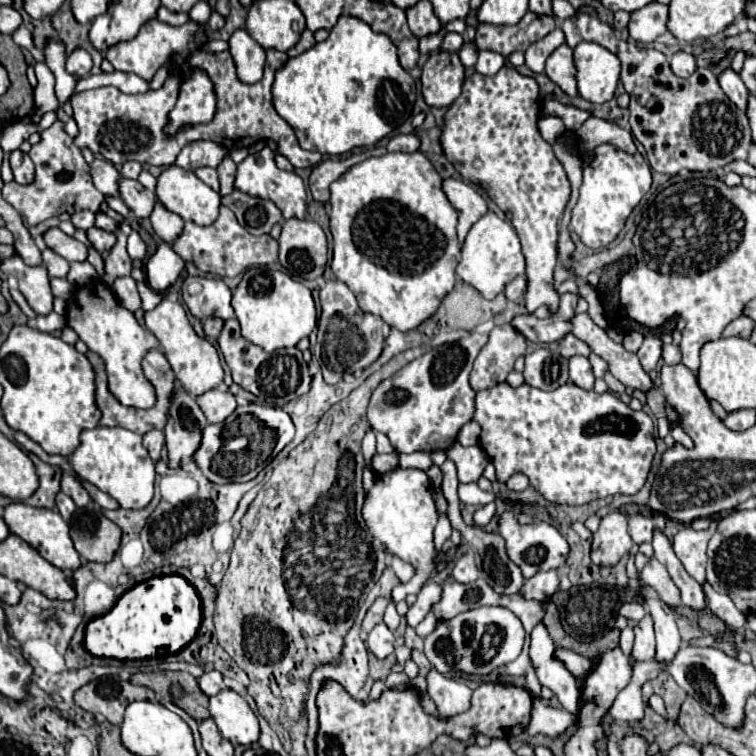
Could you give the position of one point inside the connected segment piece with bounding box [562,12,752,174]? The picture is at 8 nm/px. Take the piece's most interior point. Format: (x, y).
(684, 123)

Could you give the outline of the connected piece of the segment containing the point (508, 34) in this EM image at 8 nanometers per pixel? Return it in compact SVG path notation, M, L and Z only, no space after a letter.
M528 12L514 26L494 26L494 24L478 24L476 30L476 46L480 50L492 50L508 58L512 52L526 52L530 44L542 40L556 28L556 20L552 16L540 16Z

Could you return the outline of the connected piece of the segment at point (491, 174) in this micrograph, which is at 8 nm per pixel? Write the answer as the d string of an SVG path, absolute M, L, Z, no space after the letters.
M512 66L500 68L494 76L474 72L466 78L458 100L444 114L440 146L462 178L484 188L518 232L526 256L528 288L524 302L528 312L546 306L552 314L560 304L554 286L558 220L570 200L570 182L552 146L540 136L538 102L538 82Z

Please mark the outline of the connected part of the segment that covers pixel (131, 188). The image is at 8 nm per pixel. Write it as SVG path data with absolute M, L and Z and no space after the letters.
M120 178L120 194L126 206L132 210L132 214L138 220L144 220L152 214L154 204L156 204L156 194L146 190L138 180Z

